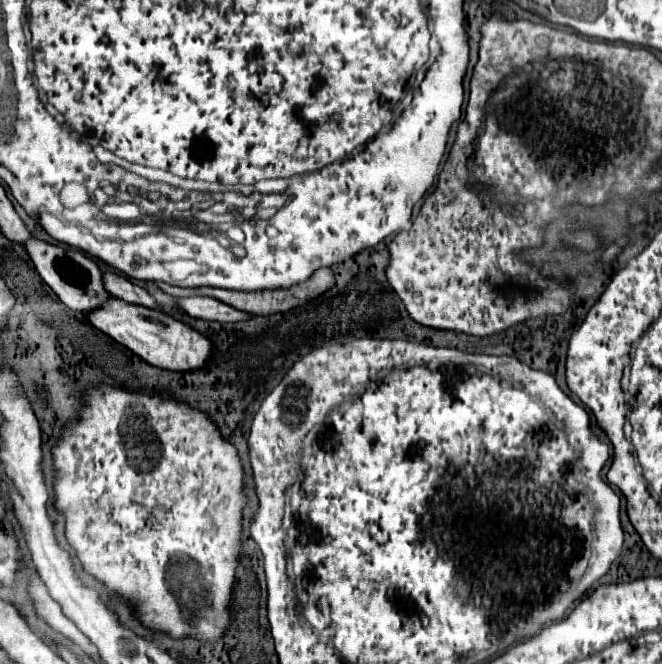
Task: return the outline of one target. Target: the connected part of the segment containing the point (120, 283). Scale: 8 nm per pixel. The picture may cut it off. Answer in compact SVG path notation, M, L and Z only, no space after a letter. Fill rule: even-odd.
M103 273L103 279L105 279L105 289L111 295L115 295L117 299L123 299L125 303L133 303L133 305L161 311L161 305L143 287L133 285L129 279L125 279L117 273Z

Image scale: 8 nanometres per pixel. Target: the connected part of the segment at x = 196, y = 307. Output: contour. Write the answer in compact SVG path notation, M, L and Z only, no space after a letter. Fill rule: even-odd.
M191 297L191 299L179 299L181 307L197 319L205 319L205 321L219 321L219 323L239 323L245 321L253 315L249 313L241 313L237 309L233 309L231 305L225 305L217 299L211 297Z

